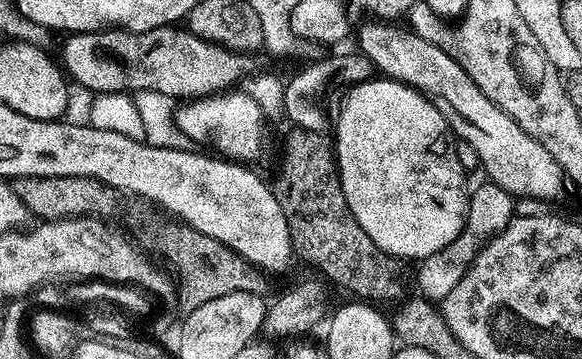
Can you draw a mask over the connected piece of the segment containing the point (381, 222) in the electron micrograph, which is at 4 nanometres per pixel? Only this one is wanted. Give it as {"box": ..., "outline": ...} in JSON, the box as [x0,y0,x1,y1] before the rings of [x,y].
{"box":[335,79,467,261],"outline":[[[368,79],[348,88],[345,97],[345,104],[337,115],[335,150],[343,193],[355,221],[363,225],[367,237],[390,257],[420,261],[431,253],[439,253],[464,231],[467,218],[467,171],[456,157],[455,135],[449,132],[451,123],[435,109],[430,99],[395,79]]]}

